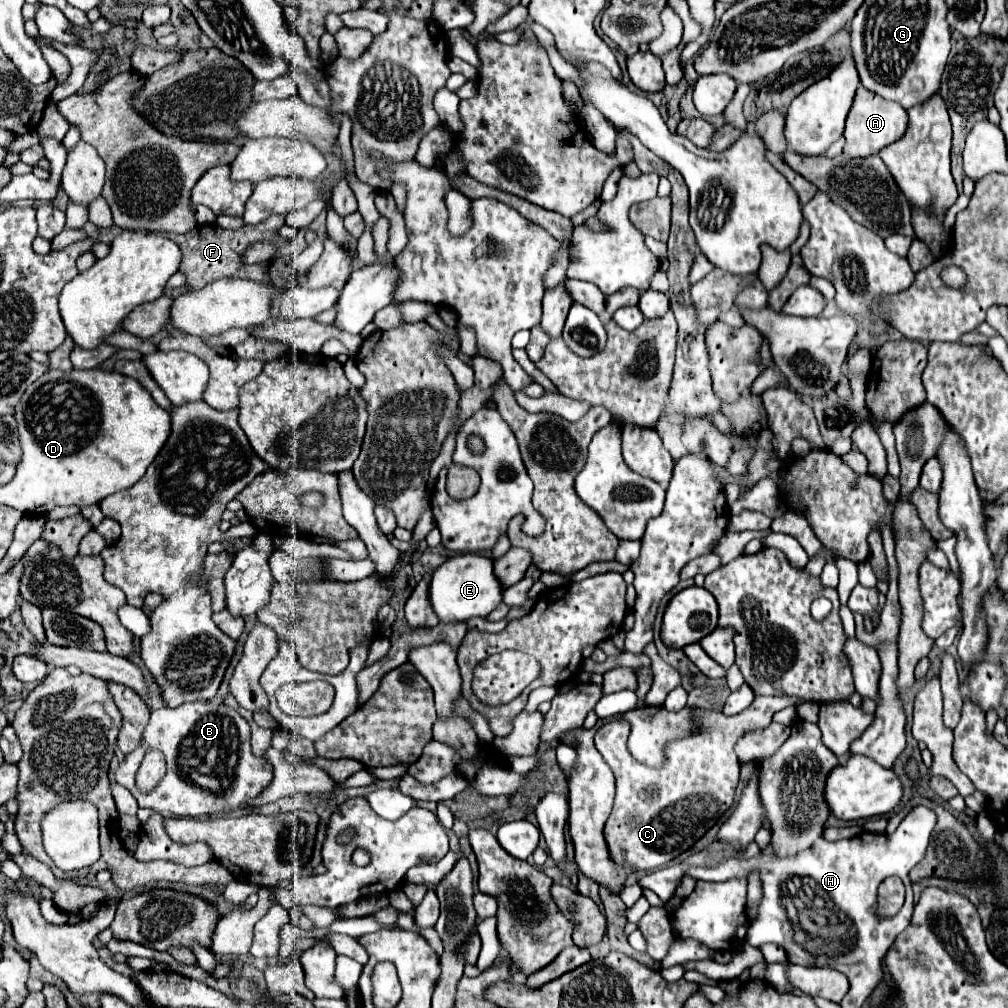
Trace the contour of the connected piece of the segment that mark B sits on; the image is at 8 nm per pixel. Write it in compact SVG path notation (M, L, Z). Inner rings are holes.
M186 702L178 708L158 708L152 712L144 732L144 742L120 762L116 770L116 782L126 786L140 808L154 812L172 812L174 816L198 818L228 810L238 810L248 800L256 798L274 778L272 764L254 756L250 748L248 722L226 704L210 702ZM146 748L164 752L168 772L152 792L140 792L136 786L136 773L143 761ZM206 774L216 778L216 784L208 784Z

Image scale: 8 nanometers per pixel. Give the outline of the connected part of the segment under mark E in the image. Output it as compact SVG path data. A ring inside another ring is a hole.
M458 554L434 570L430 582L430 602L442 622L466 622L474 616L488 616L502 602L504 586L496 578L492 558L480 554Z

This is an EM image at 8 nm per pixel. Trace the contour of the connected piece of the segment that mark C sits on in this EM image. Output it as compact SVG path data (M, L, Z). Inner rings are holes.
M756 696L754 702L736 716L704 710L702 718L708 728L688 740L674 742L666 768L660 770L650 770L630 756L626 748L630 725L624 718L606 722L594 740L598 752L616 776L614 808L604 826L610 860L626 864L636 872L656 870L692 848L734 802L740 774L740 762L734 752L738 736L746 730L768 726L774 712L796 704L796 696Z

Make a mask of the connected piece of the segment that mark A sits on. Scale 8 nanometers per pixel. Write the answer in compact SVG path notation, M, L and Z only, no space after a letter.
M860 86L858 92L856 92L852 110L850 110L848 118L846 118L844 154L860 156L860 158L878 154L884 146L888 146L894 140L898 140L900 136L904 136L906 128L908 128L908 114L900 104L896 104L892 100L886 100L886 98L878 96L876 92L870 92L864 86Z

